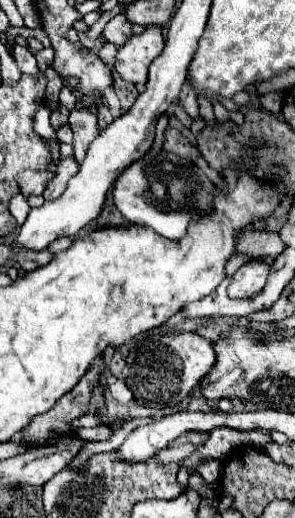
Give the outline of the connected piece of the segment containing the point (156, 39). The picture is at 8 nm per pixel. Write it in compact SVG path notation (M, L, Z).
M148 26L142 34L132 34L126 40L126 44L116 54L114 68L124 80L142 88L148 78L148 66L162 50L164 50L162 26Z

